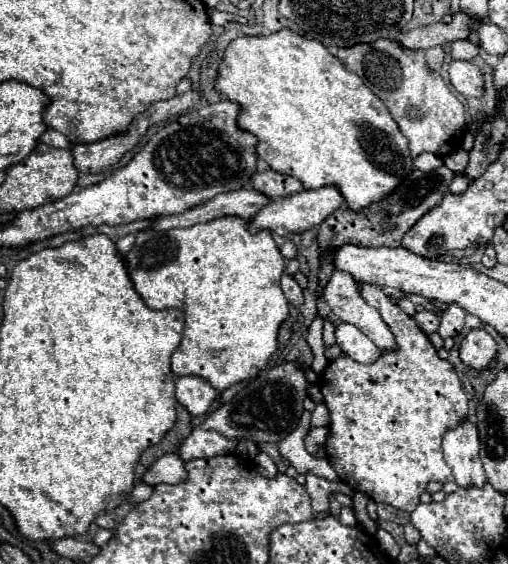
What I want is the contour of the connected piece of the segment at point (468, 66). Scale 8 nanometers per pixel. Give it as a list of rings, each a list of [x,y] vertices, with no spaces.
[[[452,60],[450,64],[450,82],[464,98],[482,98],[484,80],[478,66],[464,60]]]

